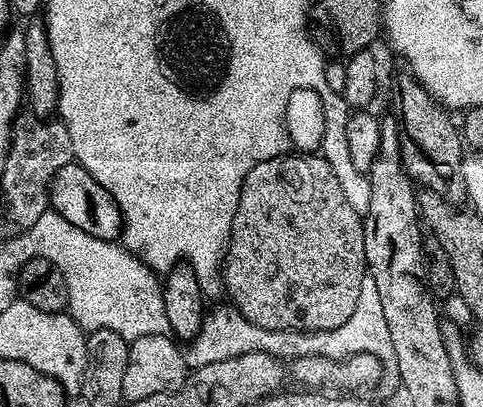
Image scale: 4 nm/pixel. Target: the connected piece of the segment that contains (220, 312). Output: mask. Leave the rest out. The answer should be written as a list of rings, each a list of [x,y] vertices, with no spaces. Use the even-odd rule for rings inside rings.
[[[369,273],[364,277],[360,285],[360,297],[356,301],[356,310],[352,317],[344,321],[344,325],[336,325],[336,329],[327,331],[273,331],[264,329],[260,325],[252,325],[241,315],[237,309],[230,309],[226,312],[224,308],[218,307],[214,312],[207,314],[202,321],[202,327],[192,340],[194,348],[185,352],[187,364],[191,368],[212,365],[212,361],[228,361],[228,357],[240,357],[244,353],[266,353],[276,357],[279,361],[293,361],[304,357],[326,357],[328,359],[347,359],[353,355],[368,354],[374,355],[378,360],[386,361],[394,354],[392,345],[392,333],[388,333],[388,321],[384,317],[384,304],[380,301],[380,292],[376,289],[376,281],[372,281]]]

